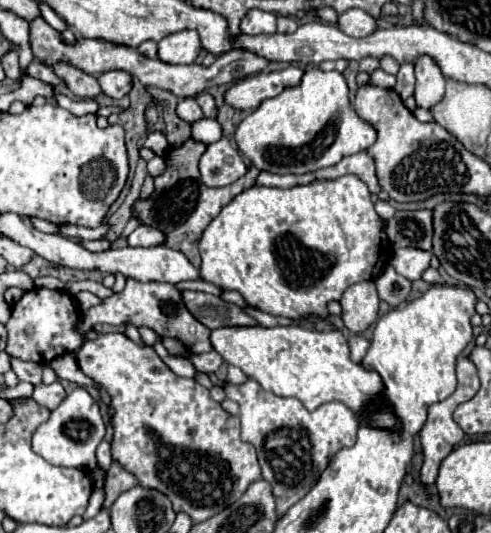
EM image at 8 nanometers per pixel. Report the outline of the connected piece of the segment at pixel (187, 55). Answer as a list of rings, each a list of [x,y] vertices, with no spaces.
[[[196,30],[168,34],[158,42],[158,58],[166,64],[192,64],[202,50]]]

